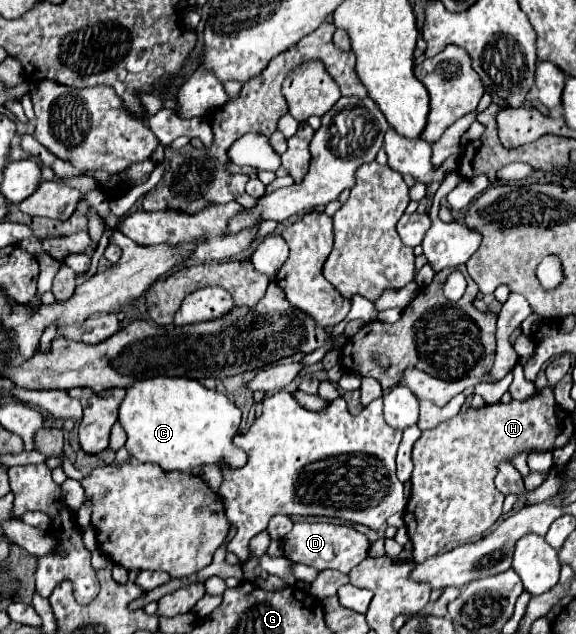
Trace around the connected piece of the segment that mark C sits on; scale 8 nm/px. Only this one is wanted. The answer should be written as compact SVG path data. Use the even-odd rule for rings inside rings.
M154 377L126 389L120 423L128 435L126 449L140 463L156 463L164 471L198 473L204 465L240 469L246 453L234 445L240 429L240 409L226 395L184 377Z

